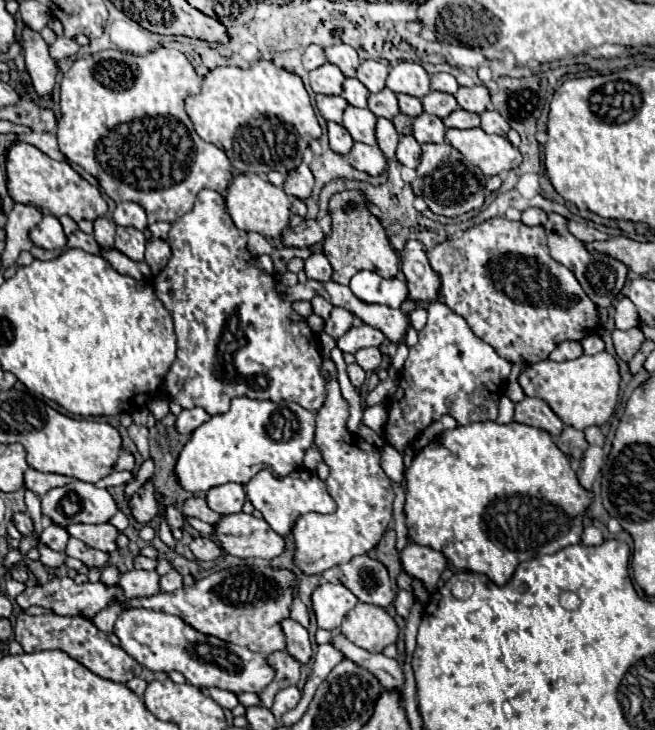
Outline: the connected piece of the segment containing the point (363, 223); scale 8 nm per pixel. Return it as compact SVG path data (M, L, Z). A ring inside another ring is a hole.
M342 191L330 199L330 215L332 215L332 235L324 241L324 255L328 257L334 275L334 281L340 285L348 285L354 273L360 269L376 271L382 277L394 277L398 273L398 255L388 243L388 235L380 221L366 209L366 199L358 191Z

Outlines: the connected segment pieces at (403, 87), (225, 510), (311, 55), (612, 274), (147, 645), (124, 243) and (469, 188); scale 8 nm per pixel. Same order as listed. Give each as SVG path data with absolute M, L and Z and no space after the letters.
M402 61L390 69L386 87L394 93L406 93L422 99L424 95L430 93L430 77L422 69L422 65L414 61Z
M224 483L212 487L206 495L208 507L220 515L240 513L244 501L246 501L246 493L244 493L244 485L240 483Z
M310 45L310 47L306 49L306 53L304 53L302 61L304 61L304 67L306 67L308 71L318 69L320 65L324 65L324 63L326 63L324 49L322 49L322 47L318 47L318 45Z
M550 213L548 215L548 223L544 225L546 229L546 235L548 235L548 247L550 247L550 255L562 263L564 267L568 267L576 279L580 281L582 289L586 291L586 295L598 305L598 307L610 307L612 301L616 299L616 295L620 293L620 289L624 287L624 281L626 281L626 273L628 273L628 267L624 263L620 263L618 259L606 255L606 253L600 253L600 251L592 251L592 249L586 249L586 245L576 239L570 231L568 231L568 223L562 215L558 213Z
M124 609L116 619L114 633L120 639L120 647L142 667L166 673L178 671L196 687L218 687L234 695L262 693L262 689L266 689L266 685L274 679L274 669L270 669L264 655L226 643L218 637L204 635L174 615L150 609Z
M118 227L114 247L130 259L142 261L144 249L146 249L146 237L142 231L138 231L134 227Z
M422 143L422 161L416 169L418 177L412 183L414 195L422 197L428 209L436 215L458 217L472 209L480 209L484 205L486 195L486 177L484 173L466 161L462 153L458 153L450 143Z

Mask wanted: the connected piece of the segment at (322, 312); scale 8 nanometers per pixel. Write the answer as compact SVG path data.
M314 297L314 299L312 299L312 307L314 307L314 313L316 313L316 315L320 315L324 321L328 321L328 317L330 317L330 313L332 313L332 305L330 305L326 299Z

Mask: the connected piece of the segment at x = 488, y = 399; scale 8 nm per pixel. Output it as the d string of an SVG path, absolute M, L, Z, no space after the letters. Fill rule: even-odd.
M434 301L428 307L428 323L426 327L418 333L418 343L410 347L410 355L404 363L398 391L390 397L390 407L388 407L388 423L384 427L386 443L392 445L398 453L404 455L404 449L432 423L436 423L440 417L450 415L458 419L460 425L474 423L474 421L496 421L498 417L498 399L504 393L504 385L508 381L512 365L502 359L490 345L486 345L480 337L474 337L474 331L466 321L450 311L444 303Z

